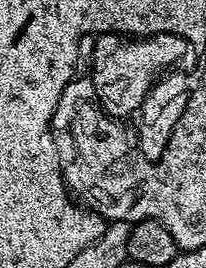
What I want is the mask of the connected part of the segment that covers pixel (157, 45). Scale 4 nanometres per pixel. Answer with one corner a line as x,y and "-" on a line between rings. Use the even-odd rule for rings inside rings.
162,31
154,34
142,40
118,35
95,37
92,53
95,55
96,86
112,112
137,113
159,76
190,52
188,41
181,36

